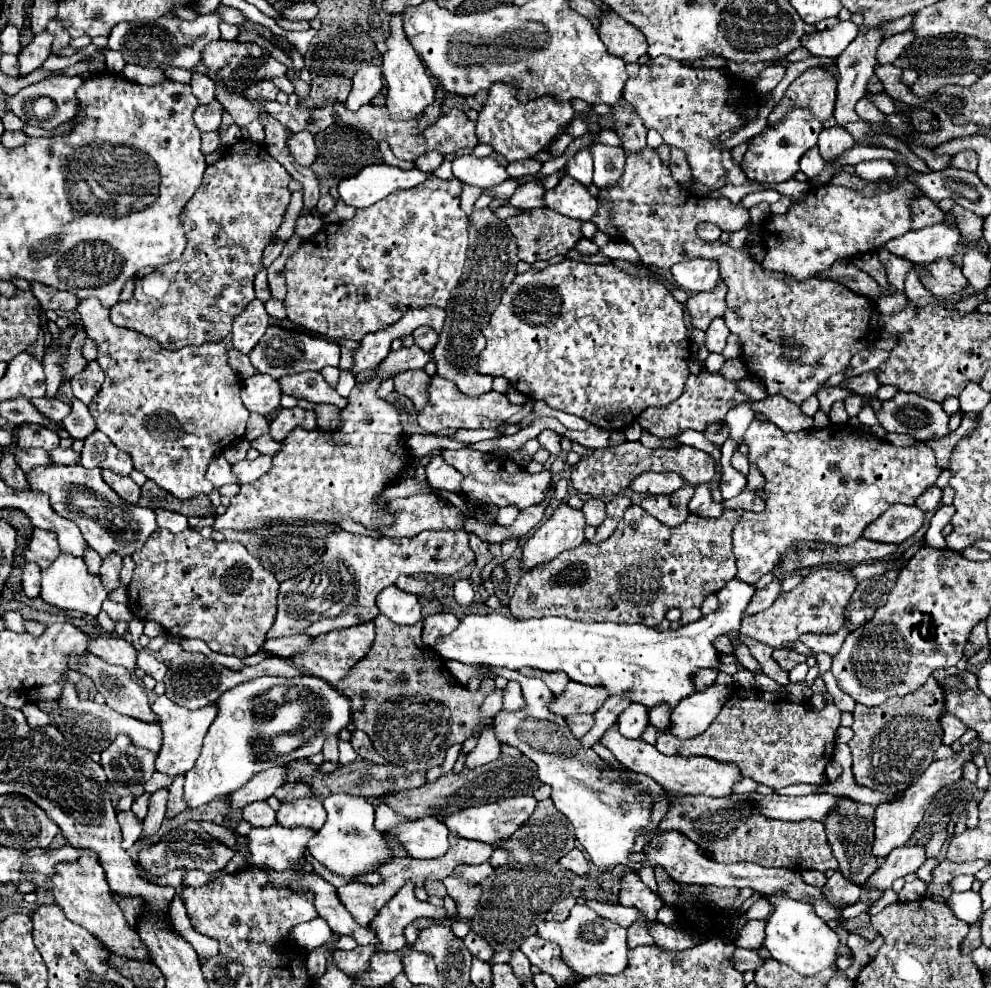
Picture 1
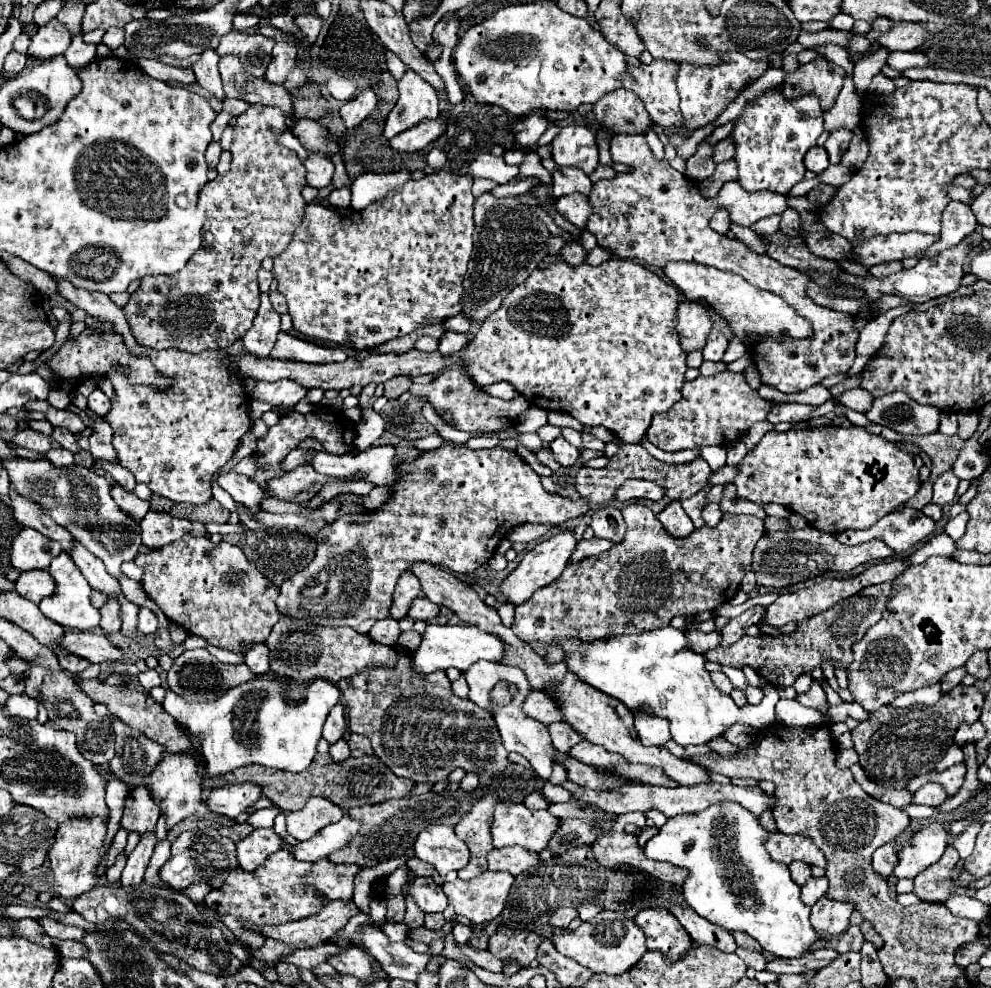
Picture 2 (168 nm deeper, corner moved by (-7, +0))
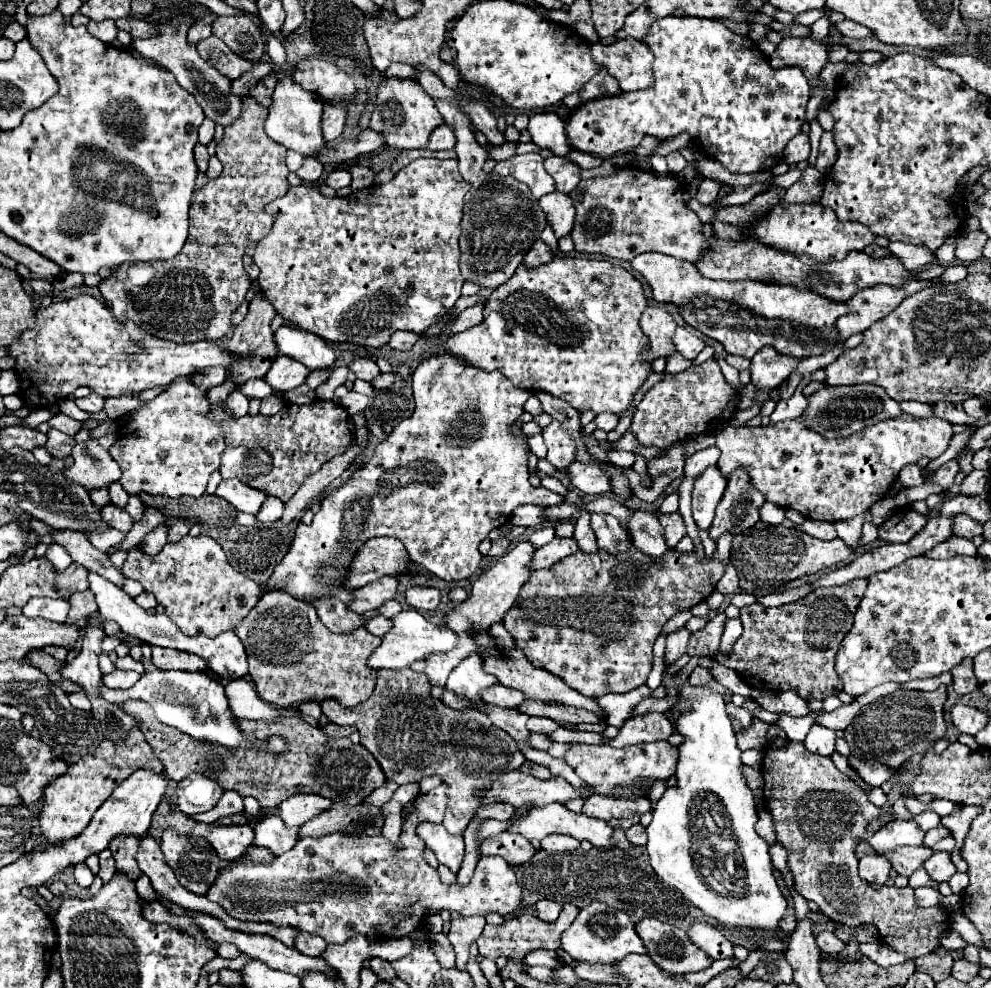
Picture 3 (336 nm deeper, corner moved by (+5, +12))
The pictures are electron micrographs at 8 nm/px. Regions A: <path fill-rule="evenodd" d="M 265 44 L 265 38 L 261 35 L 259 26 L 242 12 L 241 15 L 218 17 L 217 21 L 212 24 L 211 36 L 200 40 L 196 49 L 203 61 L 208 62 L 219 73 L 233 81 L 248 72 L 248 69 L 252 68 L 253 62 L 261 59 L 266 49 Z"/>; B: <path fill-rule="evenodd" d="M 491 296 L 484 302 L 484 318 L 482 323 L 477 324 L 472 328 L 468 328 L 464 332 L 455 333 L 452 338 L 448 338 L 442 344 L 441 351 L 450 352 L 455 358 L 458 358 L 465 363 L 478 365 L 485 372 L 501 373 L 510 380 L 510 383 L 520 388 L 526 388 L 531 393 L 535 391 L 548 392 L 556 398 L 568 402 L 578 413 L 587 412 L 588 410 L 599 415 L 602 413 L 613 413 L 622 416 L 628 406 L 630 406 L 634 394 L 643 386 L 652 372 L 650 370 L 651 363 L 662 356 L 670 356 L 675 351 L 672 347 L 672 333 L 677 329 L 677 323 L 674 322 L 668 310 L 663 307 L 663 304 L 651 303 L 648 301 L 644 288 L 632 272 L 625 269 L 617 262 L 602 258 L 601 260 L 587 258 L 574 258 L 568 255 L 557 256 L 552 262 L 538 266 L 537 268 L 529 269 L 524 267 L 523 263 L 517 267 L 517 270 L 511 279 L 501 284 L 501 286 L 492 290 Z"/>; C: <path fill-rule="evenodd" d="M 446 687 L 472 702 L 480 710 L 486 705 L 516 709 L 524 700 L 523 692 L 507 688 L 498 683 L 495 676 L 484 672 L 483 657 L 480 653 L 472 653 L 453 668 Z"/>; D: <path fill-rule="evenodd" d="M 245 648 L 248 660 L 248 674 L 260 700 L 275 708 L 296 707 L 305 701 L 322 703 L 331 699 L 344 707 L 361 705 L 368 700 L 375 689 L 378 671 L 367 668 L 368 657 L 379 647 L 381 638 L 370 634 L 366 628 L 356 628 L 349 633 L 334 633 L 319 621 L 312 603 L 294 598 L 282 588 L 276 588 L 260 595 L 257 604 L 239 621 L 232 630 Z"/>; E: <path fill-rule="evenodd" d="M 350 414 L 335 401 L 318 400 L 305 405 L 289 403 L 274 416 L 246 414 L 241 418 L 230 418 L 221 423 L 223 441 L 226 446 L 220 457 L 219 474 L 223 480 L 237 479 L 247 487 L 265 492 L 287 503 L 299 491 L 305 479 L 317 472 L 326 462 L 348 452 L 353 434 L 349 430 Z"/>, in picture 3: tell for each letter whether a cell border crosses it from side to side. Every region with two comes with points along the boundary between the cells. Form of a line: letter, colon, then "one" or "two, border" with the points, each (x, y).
A: two, border (212, 34), (216, 35), (240, 57), (247, 59), (251, 63)
B: two, border (649, 302), (638, 318), (638, 326), (647, 342), (641, 358), (650, 363)
C: two, border (497, 683), (484, 687), (477, 694), (486, 704)
D: one
E: one

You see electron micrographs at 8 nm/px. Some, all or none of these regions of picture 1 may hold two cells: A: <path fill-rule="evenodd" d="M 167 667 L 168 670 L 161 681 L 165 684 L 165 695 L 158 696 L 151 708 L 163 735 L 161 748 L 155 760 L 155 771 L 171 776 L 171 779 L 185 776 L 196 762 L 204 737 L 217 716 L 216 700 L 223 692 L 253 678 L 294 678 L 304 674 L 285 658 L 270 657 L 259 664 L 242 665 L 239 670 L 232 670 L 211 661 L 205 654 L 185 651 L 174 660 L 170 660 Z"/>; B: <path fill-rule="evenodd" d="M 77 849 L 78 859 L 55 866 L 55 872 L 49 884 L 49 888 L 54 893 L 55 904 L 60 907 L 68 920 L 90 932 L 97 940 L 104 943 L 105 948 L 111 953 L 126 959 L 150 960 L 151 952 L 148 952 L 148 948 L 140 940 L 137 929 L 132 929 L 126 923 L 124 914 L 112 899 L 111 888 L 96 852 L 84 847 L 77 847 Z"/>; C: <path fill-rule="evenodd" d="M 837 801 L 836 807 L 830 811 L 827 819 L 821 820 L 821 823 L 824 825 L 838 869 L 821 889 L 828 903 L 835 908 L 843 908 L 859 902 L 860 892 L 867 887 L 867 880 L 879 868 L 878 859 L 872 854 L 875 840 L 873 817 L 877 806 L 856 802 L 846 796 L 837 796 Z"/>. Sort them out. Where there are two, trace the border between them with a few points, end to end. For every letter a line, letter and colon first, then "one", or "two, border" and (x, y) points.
A: two, border (164, 695), (167, 695), (178, 705), (189, 709), (196, 709), (212, 702), (214, 703)
B: one
C: two, border (836, 871), (839, 871), (861, 889)

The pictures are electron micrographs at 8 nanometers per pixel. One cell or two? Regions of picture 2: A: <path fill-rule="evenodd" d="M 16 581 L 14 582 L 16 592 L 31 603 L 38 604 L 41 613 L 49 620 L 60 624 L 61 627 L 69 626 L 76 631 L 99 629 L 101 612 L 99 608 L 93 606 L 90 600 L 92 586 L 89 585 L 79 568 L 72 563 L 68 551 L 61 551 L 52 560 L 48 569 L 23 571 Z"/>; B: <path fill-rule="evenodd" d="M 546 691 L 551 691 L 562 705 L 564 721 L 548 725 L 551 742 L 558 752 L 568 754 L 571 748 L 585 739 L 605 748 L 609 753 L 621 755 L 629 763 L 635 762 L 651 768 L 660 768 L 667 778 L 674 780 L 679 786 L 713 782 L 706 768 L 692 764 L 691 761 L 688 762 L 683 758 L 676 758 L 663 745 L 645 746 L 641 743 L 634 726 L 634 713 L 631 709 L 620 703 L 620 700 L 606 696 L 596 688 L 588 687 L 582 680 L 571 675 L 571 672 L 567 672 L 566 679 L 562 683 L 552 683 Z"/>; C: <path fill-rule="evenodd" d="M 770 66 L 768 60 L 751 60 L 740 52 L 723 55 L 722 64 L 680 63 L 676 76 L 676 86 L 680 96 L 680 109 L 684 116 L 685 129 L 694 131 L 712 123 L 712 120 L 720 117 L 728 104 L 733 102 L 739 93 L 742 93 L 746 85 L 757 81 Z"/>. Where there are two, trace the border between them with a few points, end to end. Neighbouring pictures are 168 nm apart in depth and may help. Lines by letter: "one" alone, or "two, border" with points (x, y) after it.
A: two, border (48, 569), (48, 573), (55, 585), (51, 593), (38, 604)
B: two, border (564, 721), (570, 723), (584, 738)
C: one

